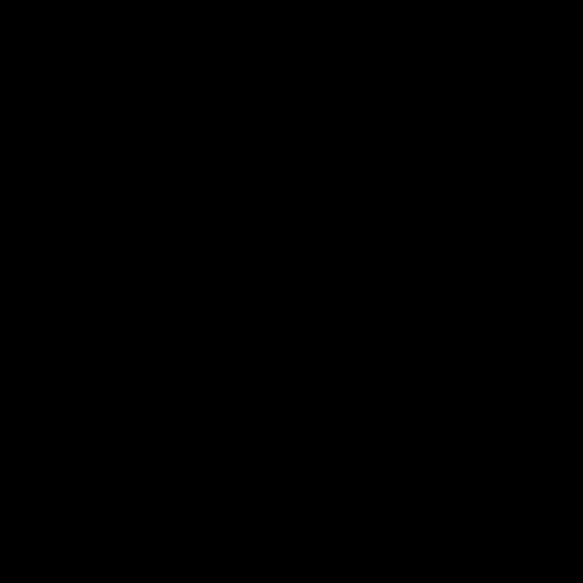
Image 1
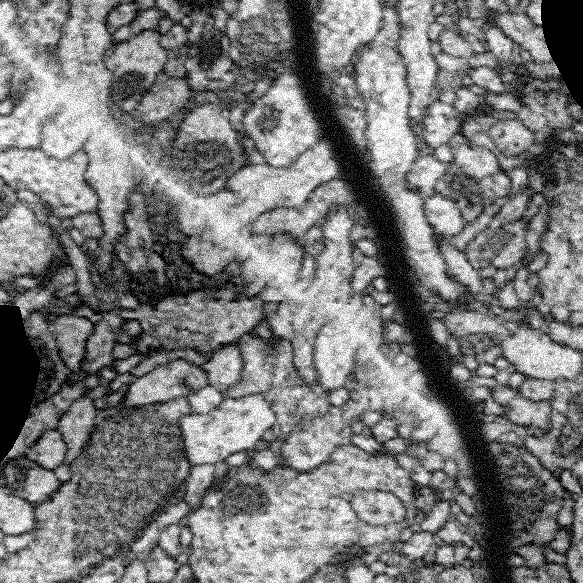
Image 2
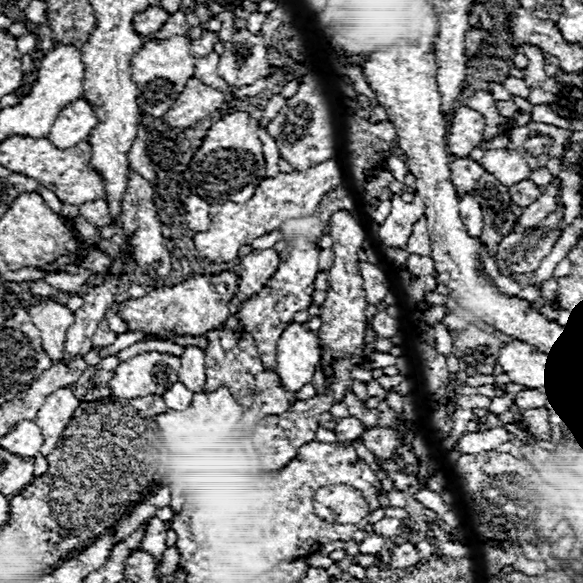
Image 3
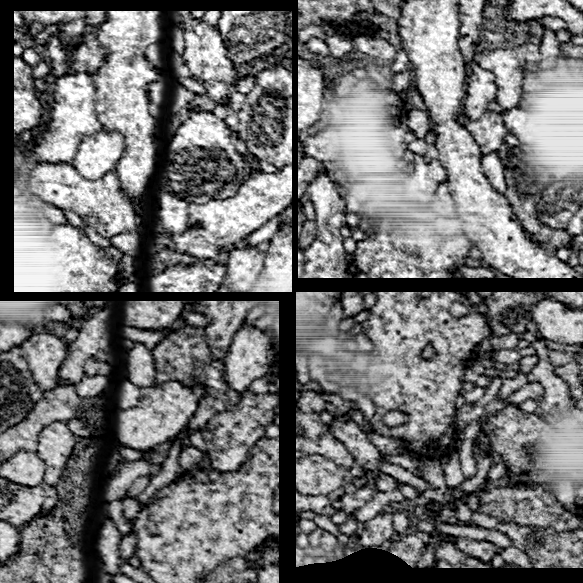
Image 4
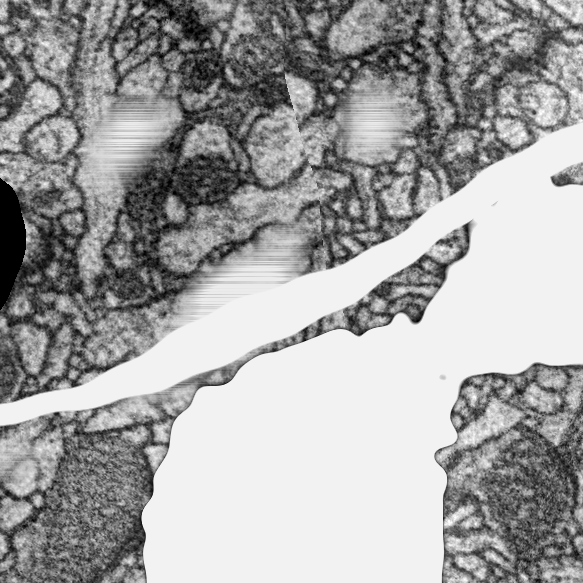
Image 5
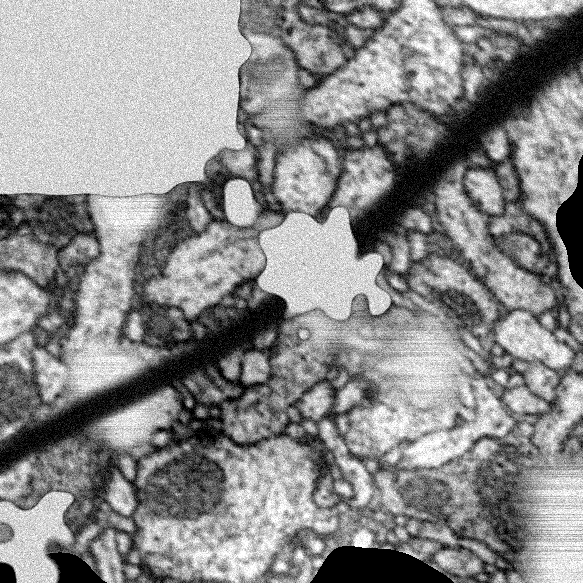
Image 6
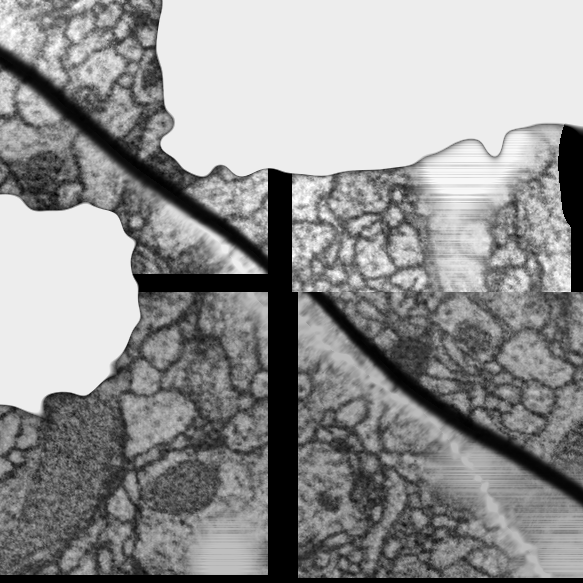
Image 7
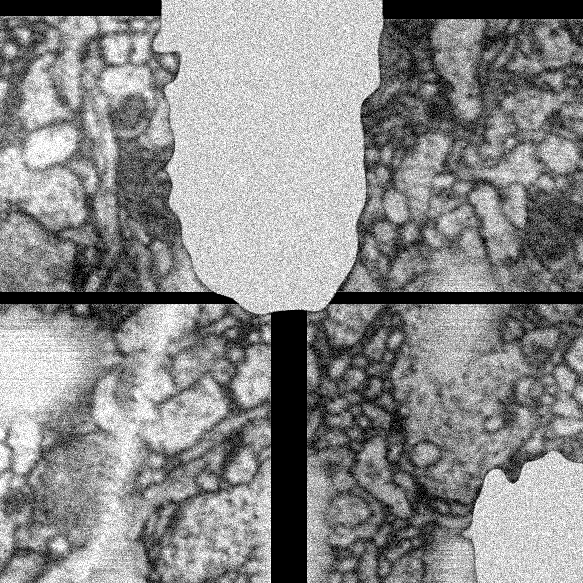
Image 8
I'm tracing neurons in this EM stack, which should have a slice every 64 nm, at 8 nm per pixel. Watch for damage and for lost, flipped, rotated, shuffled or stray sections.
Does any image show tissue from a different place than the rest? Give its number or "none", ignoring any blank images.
none

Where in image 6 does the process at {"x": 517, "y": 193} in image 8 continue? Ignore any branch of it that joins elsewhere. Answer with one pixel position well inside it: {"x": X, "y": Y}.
{"x": 483, "y": 189}

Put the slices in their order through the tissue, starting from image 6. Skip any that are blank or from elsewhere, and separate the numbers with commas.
6, 7, 5, 2, 3, 4, 8

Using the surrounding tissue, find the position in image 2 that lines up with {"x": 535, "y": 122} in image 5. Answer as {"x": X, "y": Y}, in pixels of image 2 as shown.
{"x": 502, "y": 154}

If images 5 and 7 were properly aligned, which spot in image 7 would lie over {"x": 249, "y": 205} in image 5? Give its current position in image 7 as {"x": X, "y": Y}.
{"x": 210, "y": 197}

